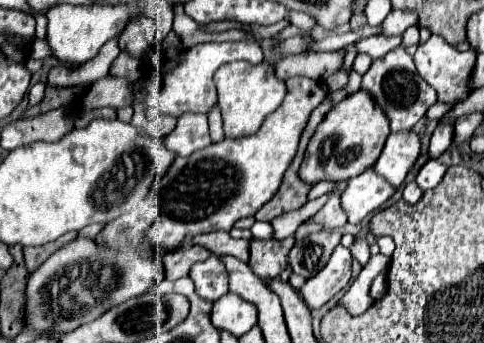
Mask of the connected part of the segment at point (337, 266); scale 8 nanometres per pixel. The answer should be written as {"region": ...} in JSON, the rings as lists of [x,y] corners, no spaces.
{"region":[[[337,245],[325,269],[319,271],[315,277],[307,279],[307,283],[301,287],[305,303],[309,307],[321,307],[337,291],[341,291],[351,279],[351,261],[351,251],[343,245]]]}

